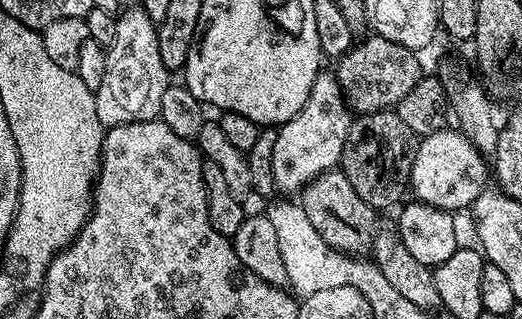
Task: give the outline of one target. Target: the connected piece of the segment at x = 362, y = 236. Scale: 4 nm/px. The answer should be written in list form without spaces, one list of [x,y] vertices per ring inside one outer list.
[[[333,170],[316,176],[302,189],[303,196],[302,206],[306,210],[306,218],[310,218],[314,230],[322,234],[328,245],[347,256],[357,258],[371,253],[378,227],[378,212],[366,202],[362,202],[362,198],[358,198],[358,190],[350,186],[350,178],[346,178],[344,171]]]

